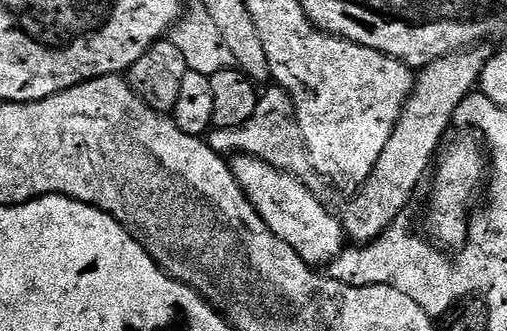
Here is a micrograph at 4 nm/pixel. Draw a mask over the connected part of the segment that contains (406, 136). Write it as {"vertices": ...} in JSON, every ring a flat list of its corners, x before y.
{"vertices":[[462,52,440,58,416,75,413,93,401,109,395,132,391,132,391,140,387,140,387,148,383,148,371,176,359,193,350,197,353,199,341,214,346,237,352,243,366,245,373,242,404,215,404,209,410,204,417,185,424,178,426,181,435,162,432,154,438,153,437,145,444,140,449,125,454,125,461,101,474,93,482,65,483,58,477,52]]}

